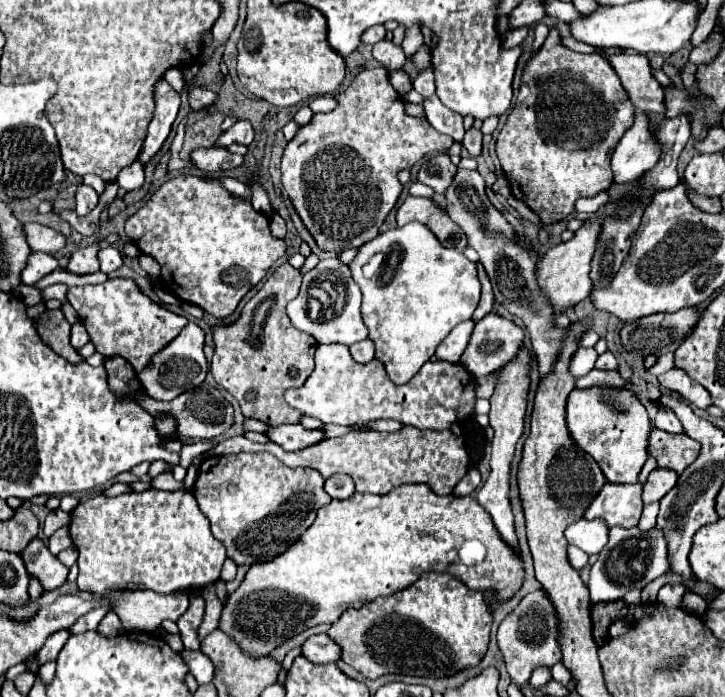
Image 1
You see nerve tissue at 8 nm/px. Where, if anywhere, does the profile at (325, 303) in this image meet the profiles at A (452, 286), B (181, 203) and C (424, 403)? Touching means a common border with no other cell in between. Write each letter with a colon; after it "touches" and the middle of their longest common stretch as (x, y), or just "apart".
A: touches (361, 300)
B: apart
C: touches (334, 342)

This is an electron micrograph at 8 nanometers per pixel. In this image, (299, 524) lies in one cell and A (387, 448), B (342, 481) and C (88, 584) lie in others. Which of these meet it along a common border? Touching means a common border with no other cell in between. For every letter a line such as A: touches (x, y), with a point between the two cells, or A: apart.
A: touches (271, 454)
B: touches (325, 490)
C: touches (209, 524)

